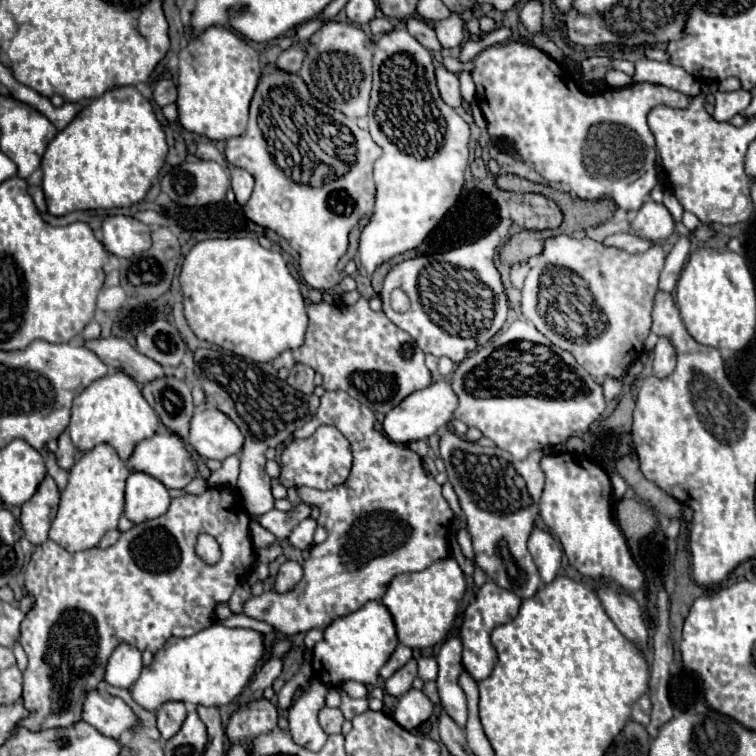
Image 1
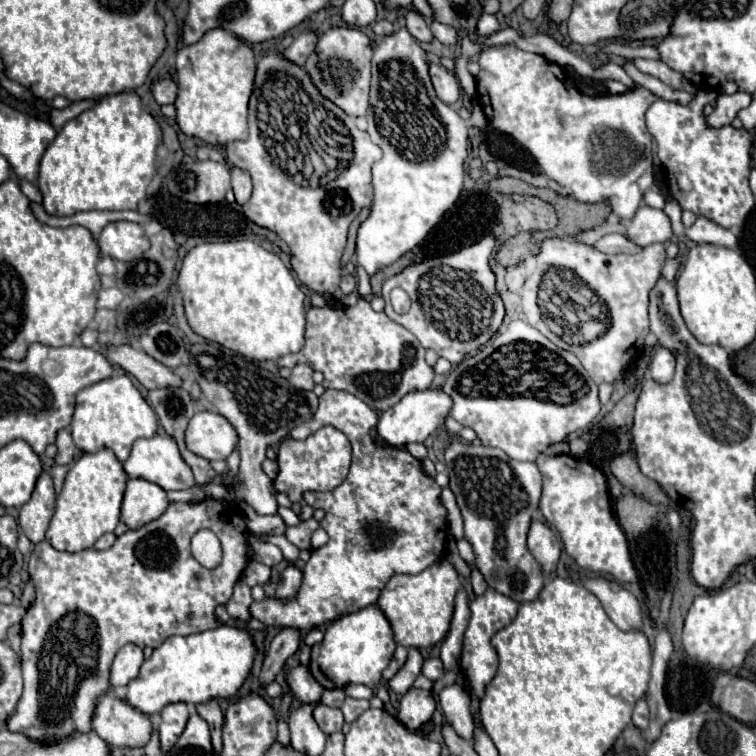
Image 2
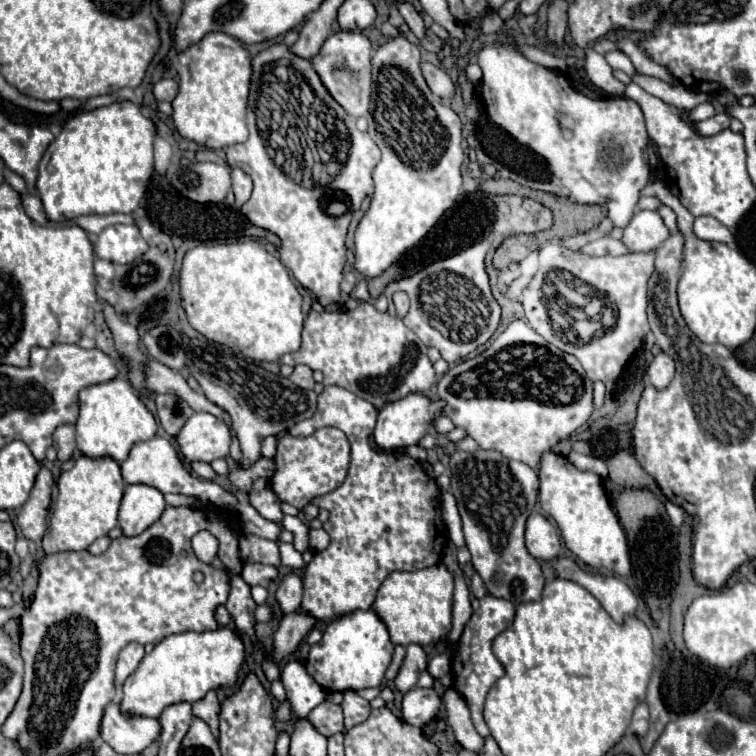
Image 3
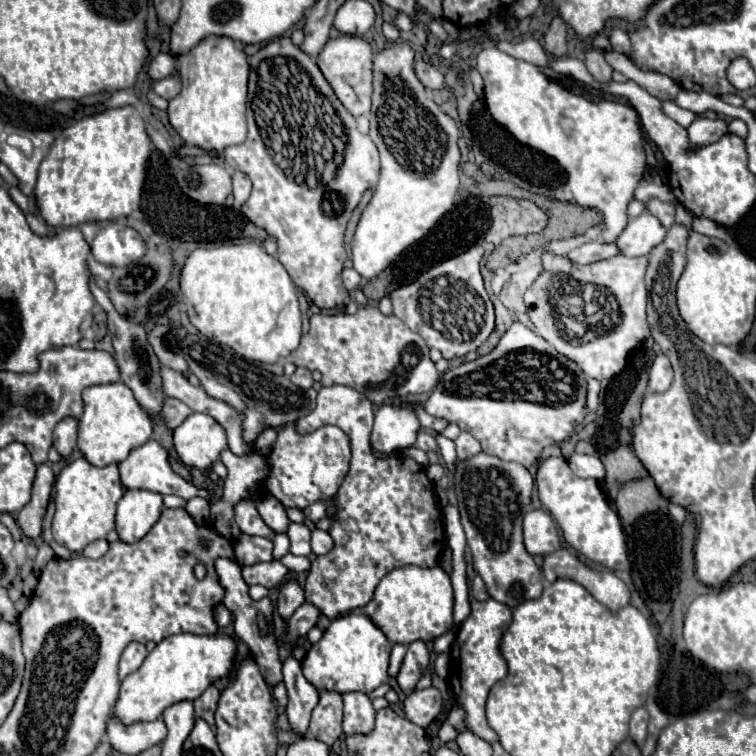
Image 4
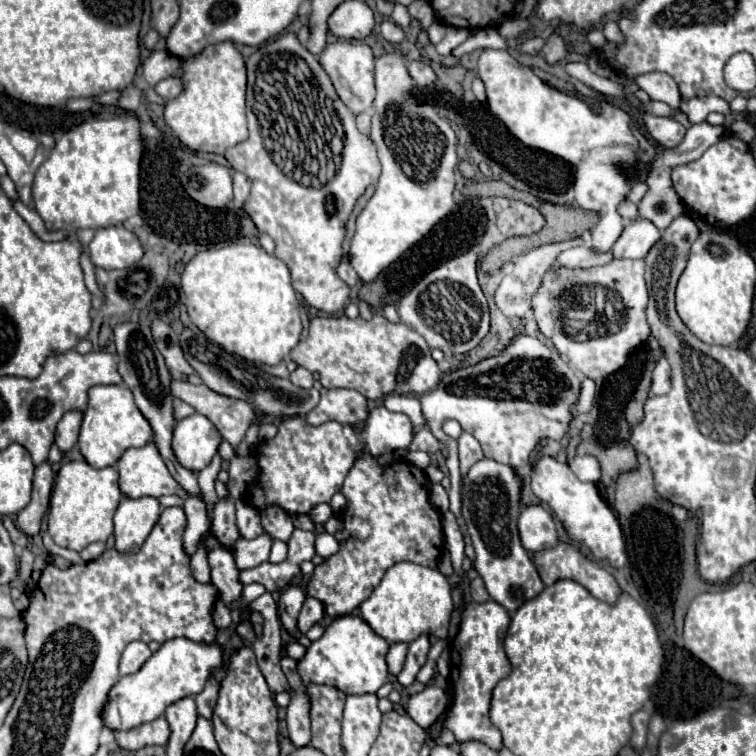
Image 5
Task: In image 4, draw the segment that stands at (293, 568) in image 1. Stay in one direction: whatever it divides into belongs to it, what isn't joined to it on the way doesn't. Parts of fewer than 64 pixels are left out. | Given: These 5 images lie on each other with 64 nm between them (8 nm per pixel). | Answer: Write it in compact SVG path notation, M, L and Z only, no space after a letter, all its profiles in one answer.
M288 580L286 584L282 584L276 604L282 620L288 620L302 604L304 604L304 590L300 588L300 584L296 580Z

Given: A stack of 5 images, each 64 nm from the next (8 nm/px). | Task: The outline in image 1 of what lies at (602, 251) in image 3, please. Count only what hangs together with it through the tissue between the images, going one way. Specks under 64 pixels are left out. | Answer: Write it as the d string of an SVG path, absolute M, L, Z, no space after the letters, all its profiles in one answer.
M628 232L628 234L612 234L612 236L604 238L602 244L604 246L612 246L612 248L620 248L620 250L626 250L630 254L646 252L652 246L652 242L640 240L638 236L632 236L632 232Z

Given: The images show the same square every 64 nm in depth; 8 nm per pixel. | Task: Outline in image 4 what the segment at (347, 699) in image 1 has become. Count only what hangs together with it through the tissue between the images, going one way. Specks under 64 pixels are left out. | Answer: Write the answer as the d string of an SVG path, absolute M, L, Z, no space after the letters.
M362 692L343 694L343 716L357 716L357 720L344 720L344 734L370 734L374 730L375 709L372 700Z

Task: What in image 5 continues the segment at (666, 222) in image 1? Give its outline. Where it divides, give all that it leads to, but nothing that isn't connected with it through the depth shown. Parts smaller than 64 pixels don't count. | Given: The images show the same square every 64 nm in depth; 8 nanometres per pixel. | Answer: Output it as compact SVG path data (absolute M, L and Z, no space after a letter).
M636 220L624 228L612 246L612 258L644 258L652 244L660 238L660 230L648 220Z

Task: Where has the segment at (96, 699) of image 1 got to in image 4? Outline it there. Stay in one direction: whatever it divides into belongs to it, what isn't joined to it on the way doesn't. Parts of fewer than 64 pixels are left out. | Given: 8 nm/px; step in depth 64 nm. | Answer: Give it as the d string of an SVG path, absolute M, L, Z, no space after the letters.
M116 718L108 720L108 738L110 744L124 754L140 754L142 750L162 744L168 730L162 718L152 722L136 722L130 726L122 726Z

